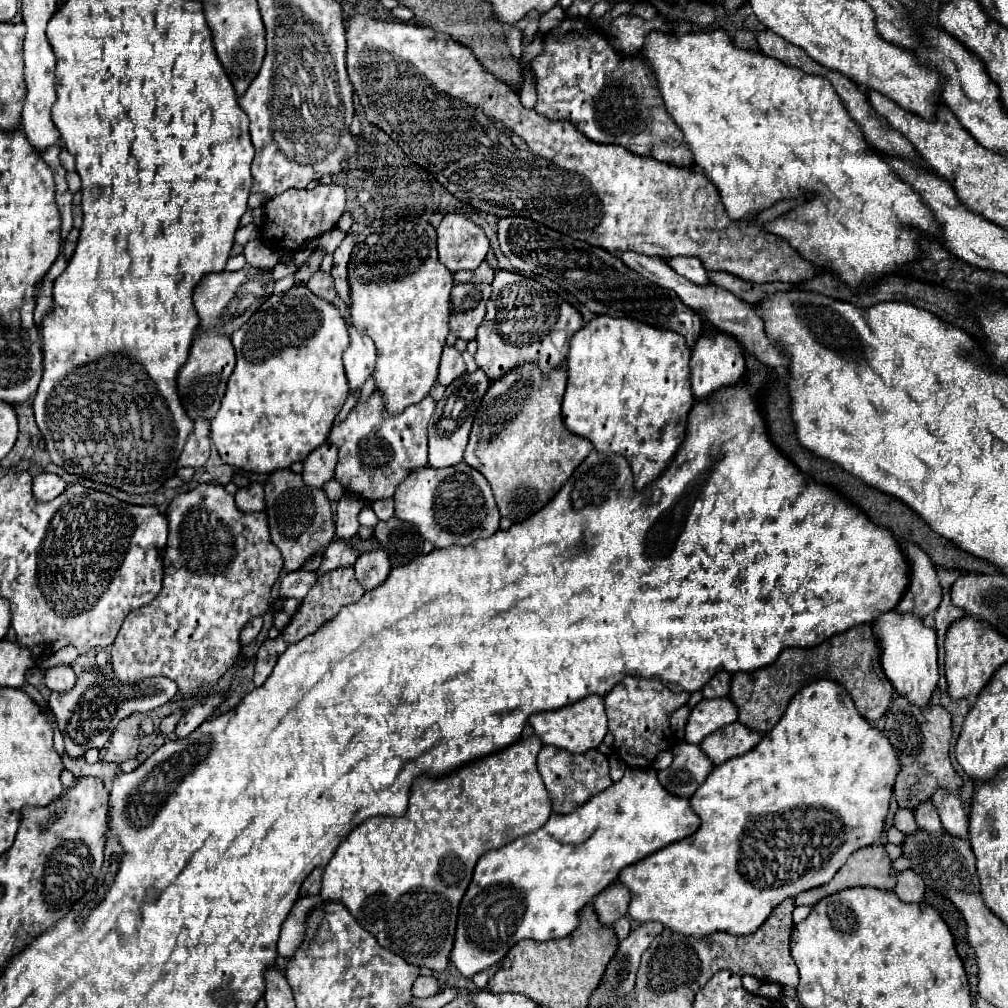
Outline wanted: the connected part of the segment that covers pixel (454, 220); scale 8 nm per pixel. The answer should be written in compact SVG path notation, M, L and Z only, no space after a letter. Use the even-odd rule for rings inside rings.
M445 214L437 228L439 262L451 272L477 270L489 250L485 232L463 214Z

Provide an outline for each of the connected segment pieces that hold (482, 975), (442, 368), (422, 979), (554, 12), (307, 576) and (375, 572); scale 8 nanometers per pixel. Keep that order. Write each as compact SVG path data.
M495 964L495 966L491 966L491 968L483 970L483 972L477 972L477 974L471 978L473 984L475 984L477 988L485 988L485 986L487 986L487 980L497 972L497 968L499 968L499 964Z
M445 346L443 348L443 356L441 356L441 364L439 364L437 382L441 386L449 386L463 372L465 372L465 362L463 362L461 354L453 346Z
M419 976L413 984L413 996L417 996L417 998L431 998L431 996L439 994L439 990L441 990L439 980L433 976Z
M555 5L552 9L542 15L538 24L538 32L542 34L548 33L560 22L562 22L561 20L565 17L566 14L560 5Z
M297 570L297 572L289 572L281 580L277 592L279 592L279 598L297 598L297 600L303 600L313 584L315 584L315 574L313 572Z
M373 550L373 552L361 554L357 558L353 570L355 570L355 576L357 576L359 584L363 586L363 590L369 592L387 580L391 564L389 564L385 550Z

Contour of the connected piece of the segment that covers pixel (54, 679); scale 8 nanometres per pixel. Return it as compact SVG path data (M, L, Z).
M55 666L45 674L45 684L49 690L65 694L67 690L73 690L77 682L75 672L71 670L71 666Z

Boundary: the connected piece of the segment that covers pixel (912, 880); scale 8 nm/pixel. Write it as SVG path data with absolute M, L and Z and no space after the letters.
M903 870L903 872L897 872L897 884L895 884L893 892L903 902L921 902L925 884L913 870Z

